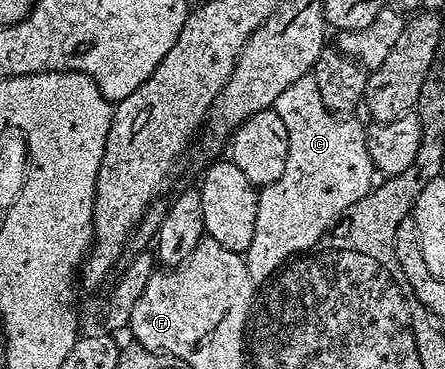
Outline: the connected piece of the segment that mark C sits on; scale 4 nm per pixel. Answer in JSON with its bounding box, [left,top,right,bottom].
[244,75,375,283]

